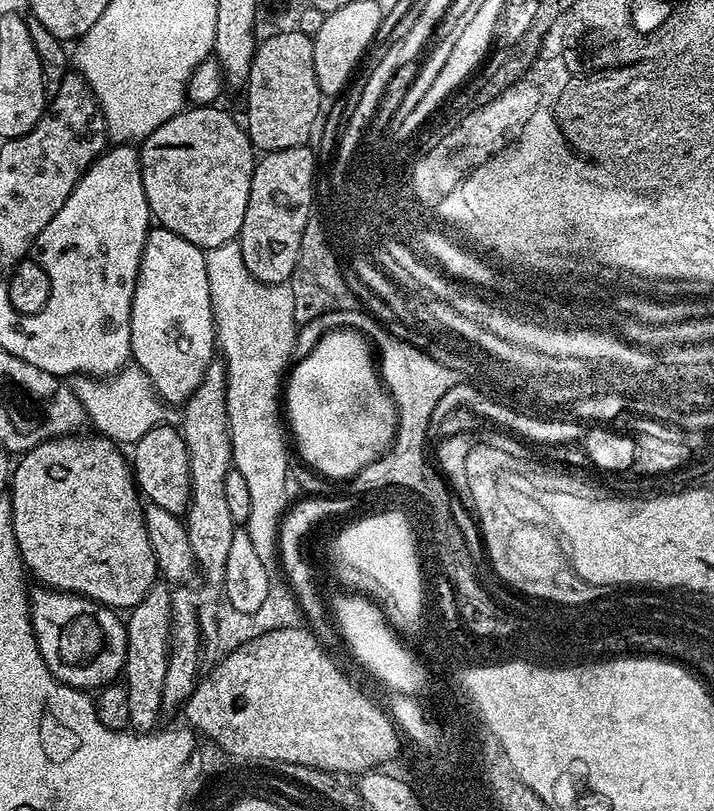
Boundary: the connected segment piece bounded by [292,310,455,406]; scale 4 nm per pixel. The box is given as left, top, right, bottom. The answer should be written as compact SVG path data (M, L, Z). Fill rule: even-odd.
M333 310L314 318L312 321L301 323L292 347L293 357L296 360L306 358L306 354L310 354L310 350L314 350L314 346L318 346L318 342L326 333L334 332L337 328L355 328L370 337L371 343L378 349L378 368L382 373L388 395L391 396L396 406L432 406L435 404L436 398L455 379L455 376L452 376L453 372L444 371L444 368L440 368L438 364L428 360L428 357L420 356L417 352L412 352L412 354L410 352L398 354L396 350L392 352L392 346L402 346L402 344L396 343L391 331L387 327L381 326L375 316L364 310L357 312L354 310L346 310L345 312ZM438 382L444 382L444 386L438 386Z

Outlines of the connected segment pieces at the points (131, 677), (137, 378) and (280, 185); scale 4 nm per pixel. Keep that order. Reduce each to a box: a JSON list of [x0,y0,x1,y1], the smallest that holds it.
[[122,583,172,733],[71,366,166,446],[238,146,318,284]]

